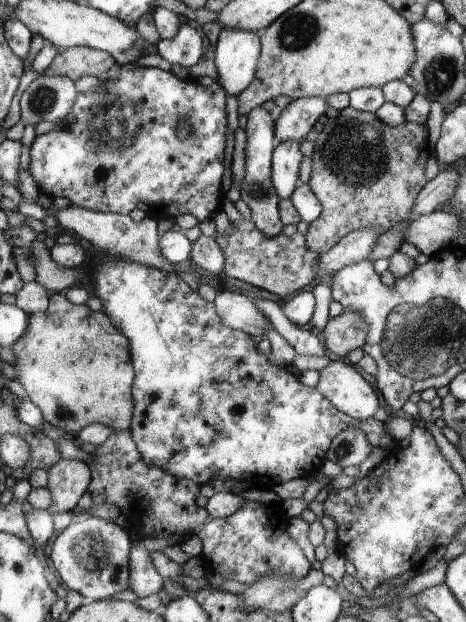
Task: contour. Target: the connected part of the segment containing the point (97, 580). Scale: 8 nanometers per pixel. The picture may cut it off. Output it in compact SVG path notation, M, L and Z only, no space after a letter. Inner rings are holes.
M87 516L72 522L57 536L49 558L58 580L68 591L74 590L91 601L97 601L129 588L129 558L134 544L124 527L113 521Z

